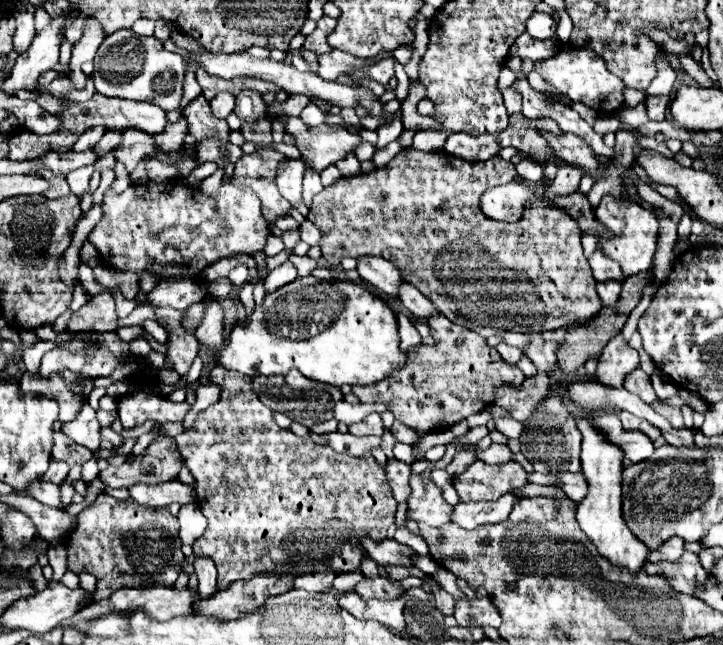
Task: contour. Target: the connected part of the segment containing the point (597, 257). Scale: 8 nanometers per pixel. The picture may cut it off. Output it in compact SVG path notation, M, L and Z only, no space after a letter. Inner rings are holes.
M600 248L590 256L590 268L592 268L592 274L598 282L606 282L606 280L618 280L618 282L624 282L624 274L622 274L622 268L610 260L608 256L604 256L600 252Z

